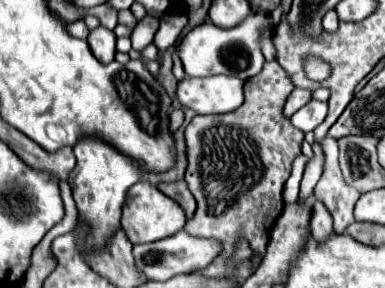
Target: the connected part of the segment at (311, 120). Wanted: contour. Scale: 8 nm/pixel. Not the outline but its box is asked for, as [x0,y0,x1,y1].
[291,101,327,133]

